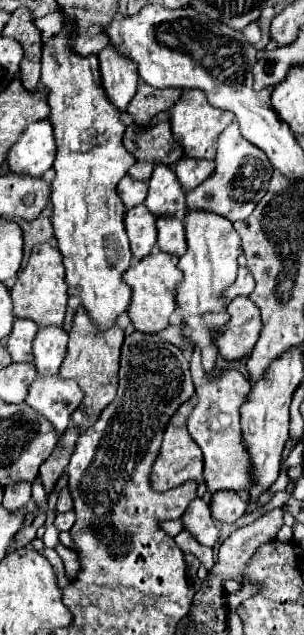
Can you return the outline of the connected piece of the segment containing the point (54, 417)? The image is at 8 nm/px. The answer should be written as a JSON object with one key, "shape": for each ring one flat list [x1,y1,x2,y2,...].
{"shape":[[50,375,50,379,34,379,26,403,44,415,58,435,68,429,72,411,82,401,82,389,74,379,62,379,60,375]]}

